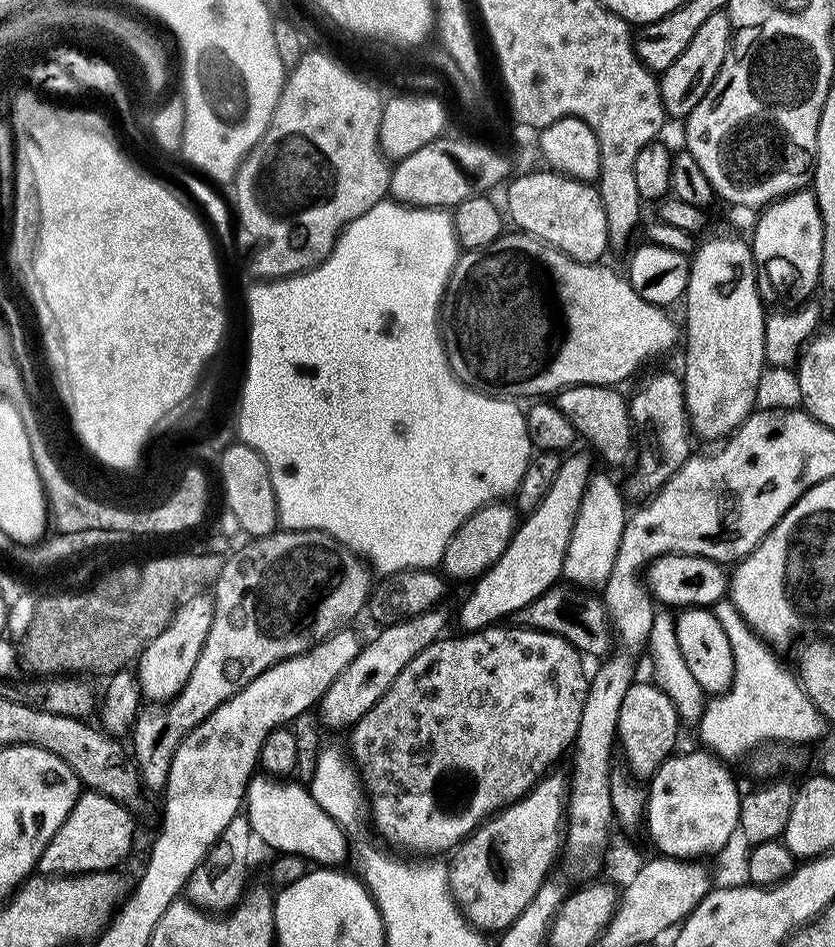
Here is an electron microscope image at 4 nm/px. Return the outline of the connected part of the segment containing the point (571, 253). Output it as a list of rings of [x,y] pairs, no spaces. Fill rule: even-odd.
[[[555,170],[544,172],[528,172],[525,176],[509,179],[506,184],[508,193],[504,200],[508,203],[506,208],[507,219],[516,223],[515,227],[522,233],[536,237],[541,243],[557,248],[578,263],[595,264],[603,261],[604,251],[609,251],[607,236],[606,213],[602,208],[602,199],[597,189],[591,183],[583,180],[574,180],[571,176],[563,175]]]

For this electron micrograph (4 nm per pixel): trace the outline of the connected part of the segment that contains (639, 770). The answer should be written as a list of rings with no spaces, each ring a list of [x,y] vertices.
[[[636,680],[628,688],[621,704],[617,720],[617,741],[624,750],[627,762],[634,778],[651,779],[657,769],[673,755],[678,738],[680,719],[672,699],[657,688],[655,683]]]

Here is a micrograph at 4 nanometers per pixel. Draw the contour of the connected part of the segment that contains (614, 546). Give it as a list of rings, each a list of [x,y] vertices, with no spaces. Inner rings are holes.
[[[595,471],[583,492],[563,558],[562,576],[567,583],[580,588],[604,584],[612,570],[627,517],[628,509],[626,510],[624,500],[613,480],[608,475]]]

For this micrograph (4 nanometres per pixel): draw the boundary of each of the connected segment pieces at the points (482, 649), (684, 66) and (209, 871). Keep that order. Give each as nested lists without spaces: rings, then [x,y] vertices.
[[[489,626],[483,628],[480,631],[469,631],[467,634],[461,634],[457,640],[448,640],[449,638],[441,638],[435,640],[431,646],[426,650],[422,650],[416,657],[406,665],[402,670],[402,674],[398,674],[396,681],[392,683],[391,688],[389,688],[388,693],[383,696],[379,702],[374,705],[371,710],[369,710],[364,717],[361,718],[358,723],[351,725],[350,733],[352,732],[352,752],[350,751],[351,759],[354,761],[355,767],[358,769],[358,775],[362,781],[362,787],[366,793],[366,804],[370,809],[370,824],[374,829],[376,827],[375,835],[379,837],[381,841],[385,840],[388,844],[393,844],[396,848],[405,848],[408,852],[430,852],[426,854],[440,854],[436,852],[444,852],[449,848],[449,850],[455,849],[459,845],[460,841],[464,840],[470,835],[471,832],[476,831],[489,816],[500,811],[501,808],[513,804],[515,800],[520,799],[528,791],[533,788],[538,781],[549,771],[548,768],[564,751],[571,749],[573,747],[576,735],[579,732],[579,720],[582,718],[583,712],[583,702],[585,698],[585,693],[588,690],[588,685],[590,681],[589,673],[584,673],[584,664],[580,661],[580,656],[578,653],[578,648],[575,644],[569,643],[561,636],[556,636],[554,633],[540,632],[538,629],[531,626],[525,626],[525,628],[500,628],[501,626]]]
[[[727,11],[715,12],[698,26],[694,38],[678,54],[678,58],[667,61],[664,73],[659,73],[660,97],[664,103],[664,111],[669,117],[680,116],[686,118],[702,102],[706,90],[718,78],[718,70],[722,70],[722,62],[728,53],[728,43],[732,40],[732,24],[728,21]]]
[[[239,814],[232,818],[207,853],[205,861],[191,874],[186,887],[190,901],[211,912],[225,912],[236,907],[246,891],[252,844],[254,837],[247,815]]]

